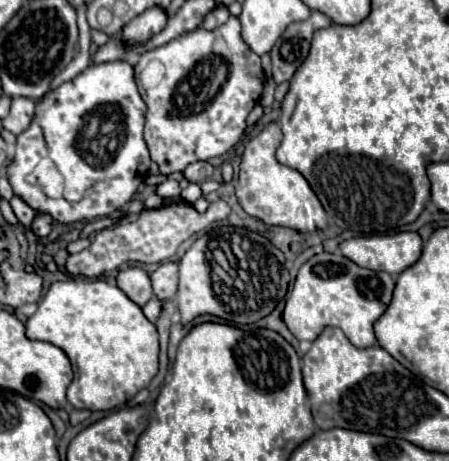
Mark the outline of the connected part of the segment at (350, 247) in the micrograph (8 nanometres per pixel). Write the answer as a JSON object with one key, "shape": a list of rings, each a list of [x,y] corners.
{"shape":[[[399,232],[391,236],[351,238],[341,242],[339,248],[347,258],[363,268],[385,270],[391,276],[399,276],[419,260],[423,240],[417,232]]]}

